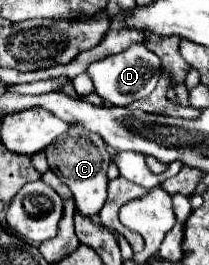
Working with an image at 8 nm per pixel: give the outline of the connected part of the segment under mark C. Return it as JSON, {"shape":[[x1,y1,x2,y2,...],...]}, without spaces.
{"shape":[[74,129,62,139,56,139,56,143,50,143,46,147,46,159,50,165,50,171,54,171,60,181,64,181,70,191,74,193,74,201,78,205,78,211,84,217,96,217,102,205,106,203,108,195,108,165,110,165,110,155,106,151,104,139,100,135,86,131,86,129]]}

